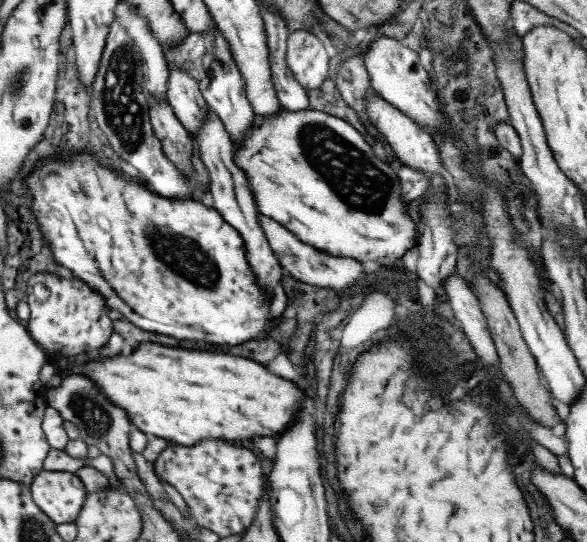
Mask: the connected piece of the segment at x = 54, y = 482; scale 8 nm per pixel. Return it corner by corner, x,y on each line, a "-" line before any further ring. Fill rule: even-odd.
42,469
29,486
36,506
54,524
74,522
86,493
74,473

